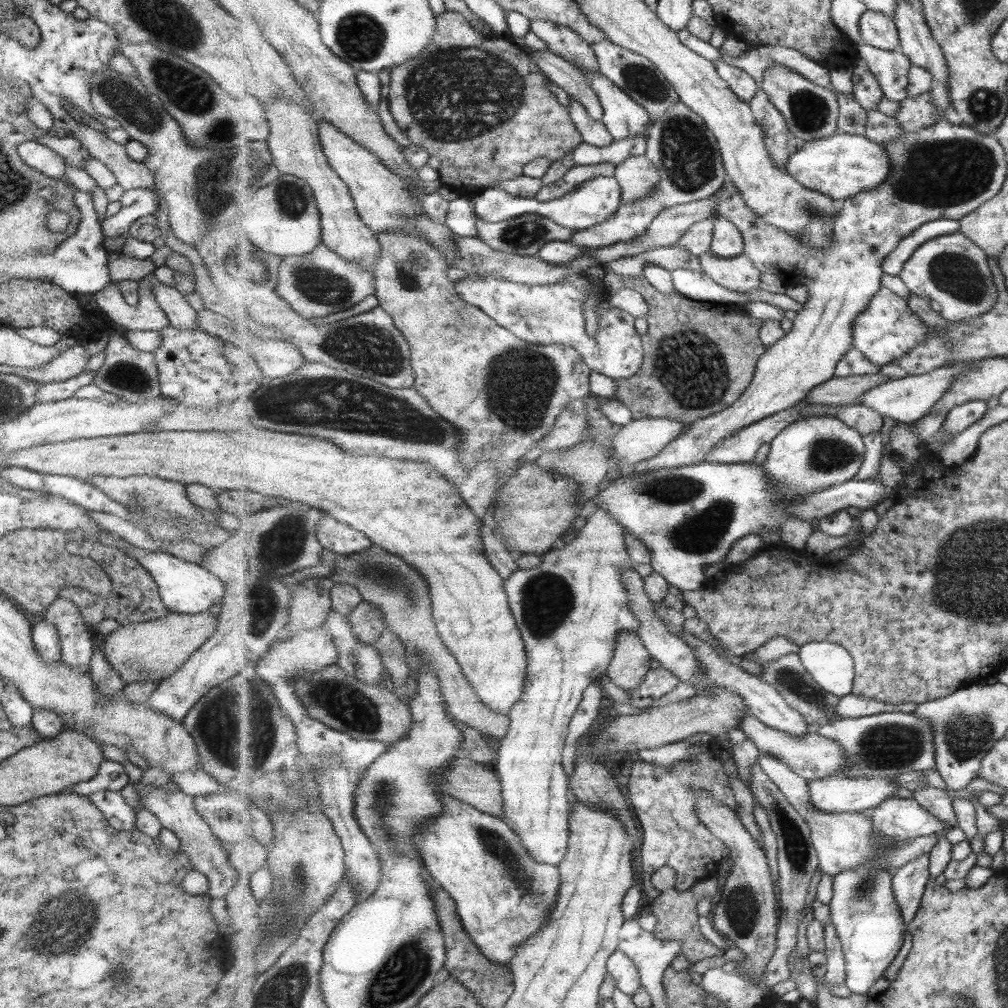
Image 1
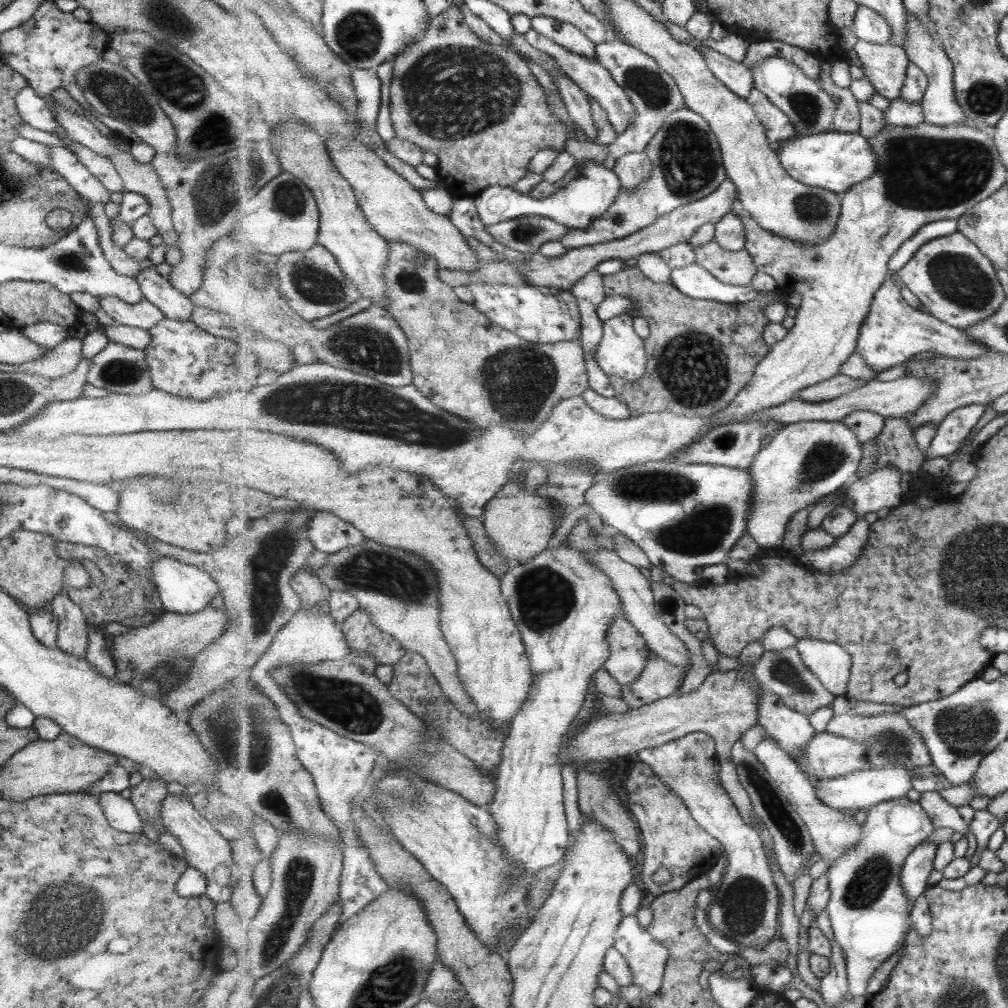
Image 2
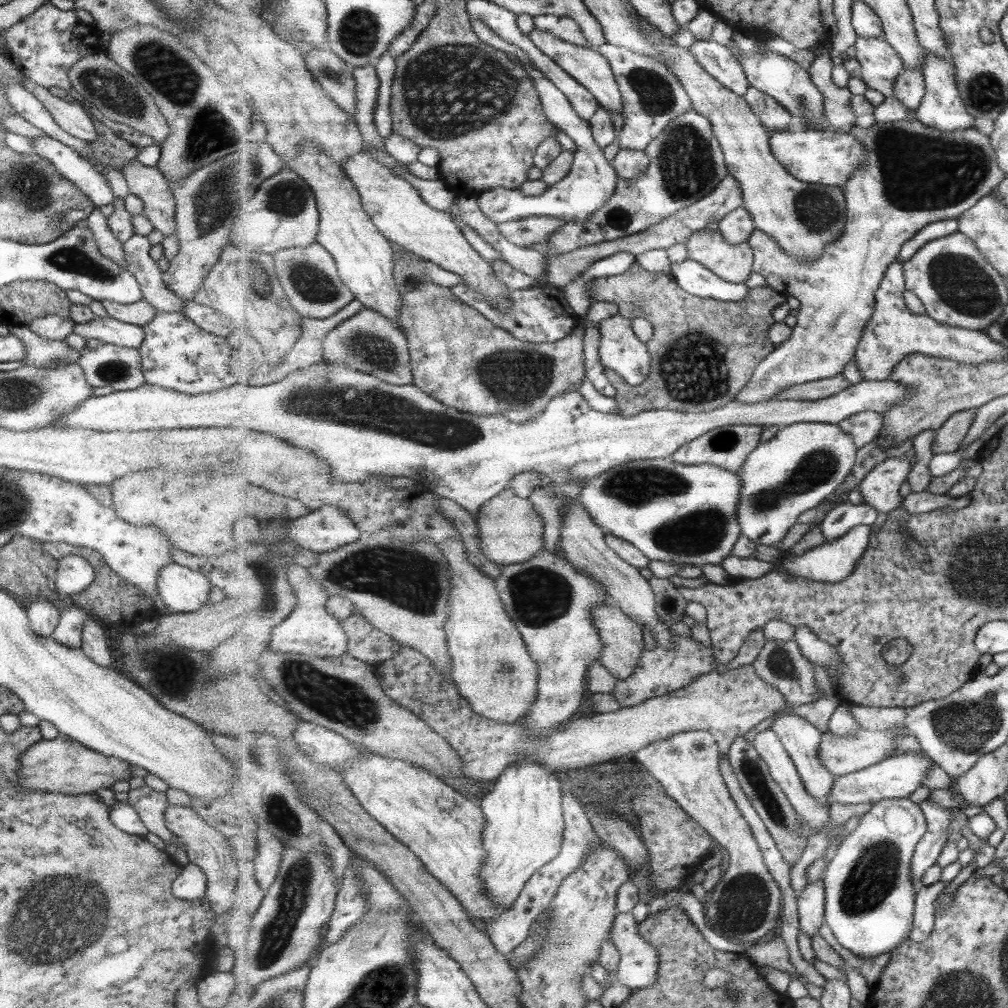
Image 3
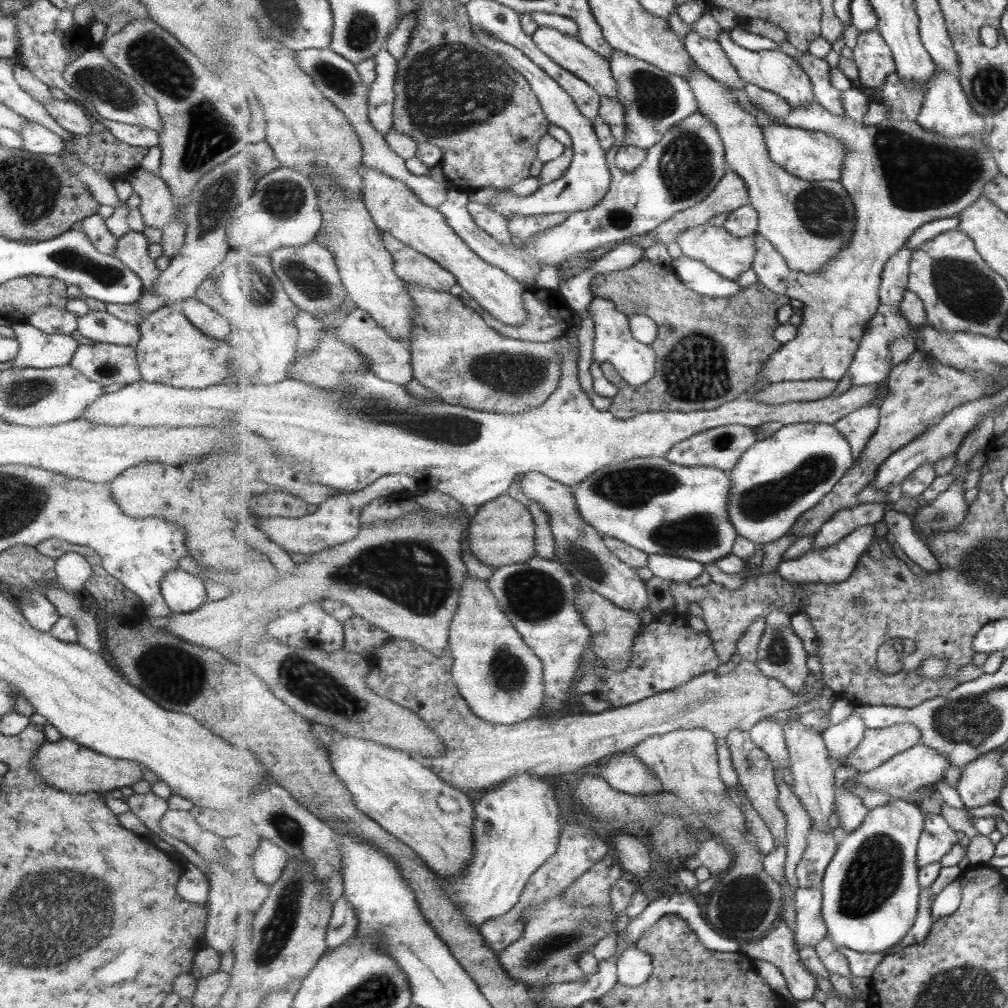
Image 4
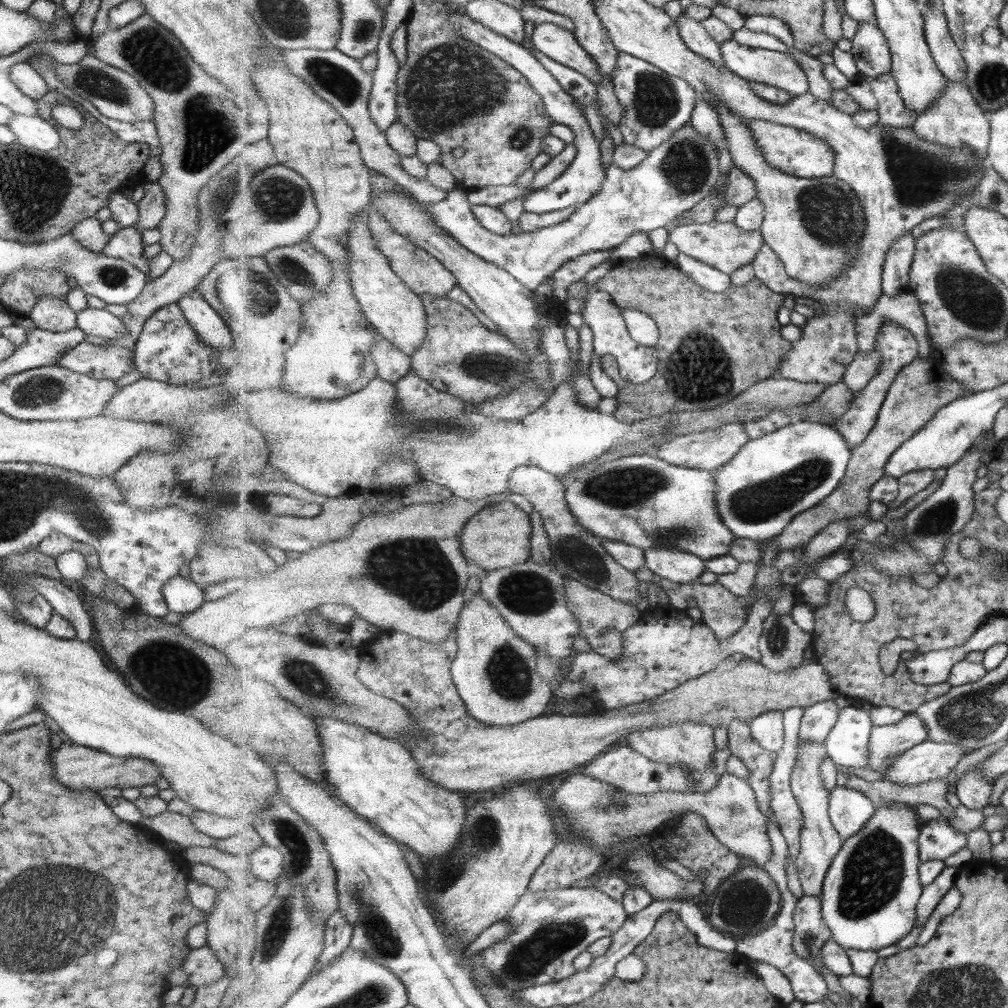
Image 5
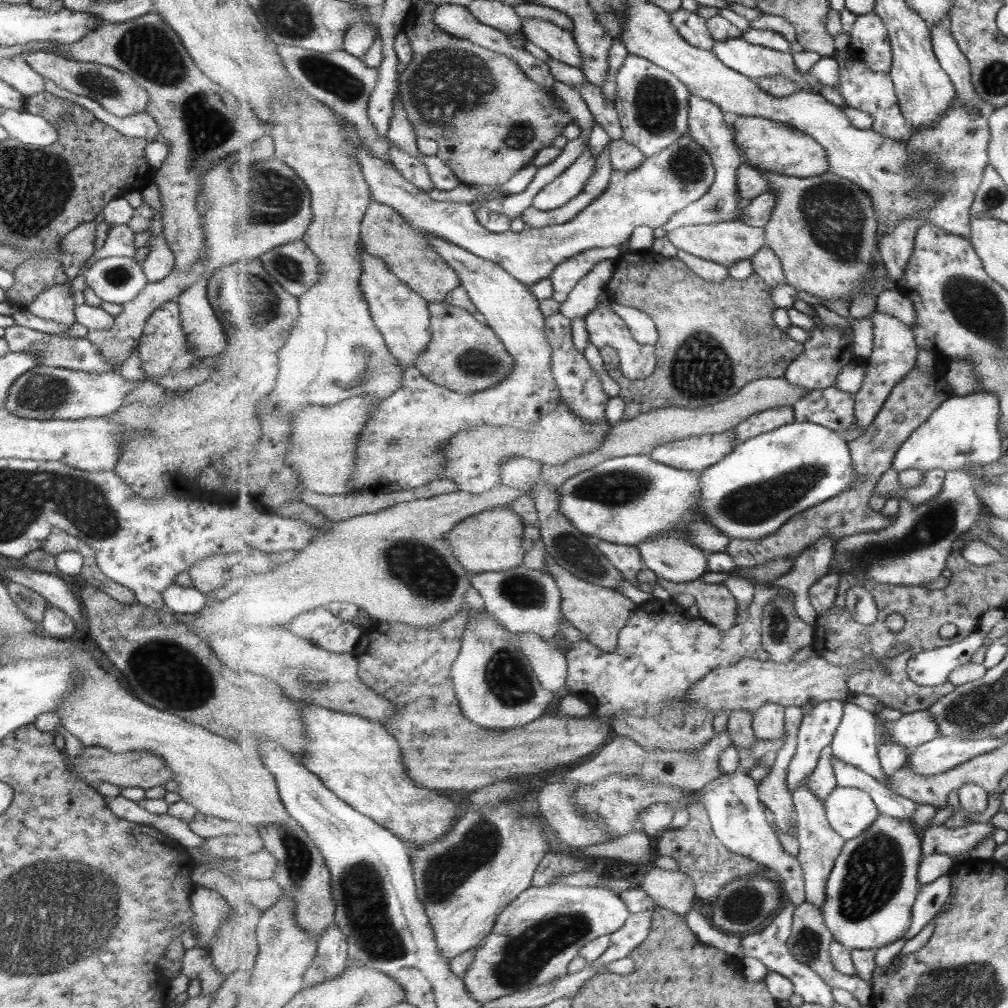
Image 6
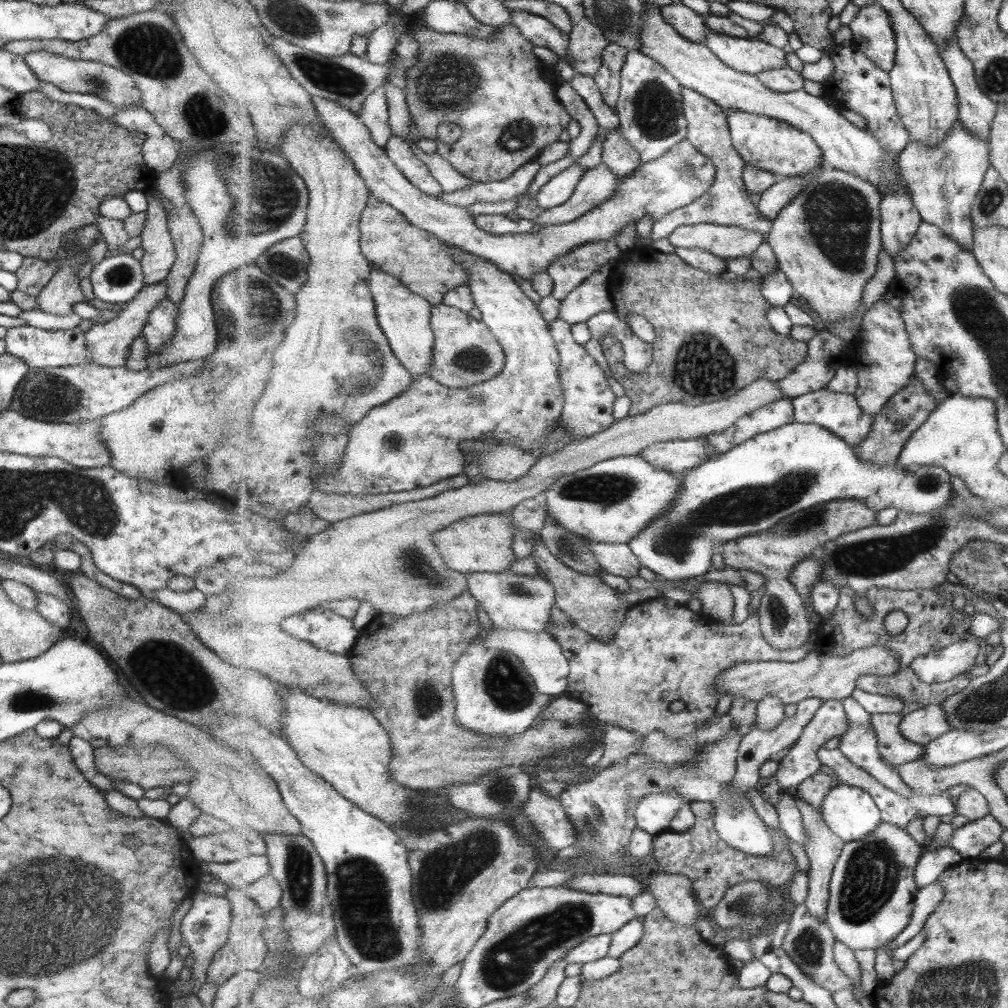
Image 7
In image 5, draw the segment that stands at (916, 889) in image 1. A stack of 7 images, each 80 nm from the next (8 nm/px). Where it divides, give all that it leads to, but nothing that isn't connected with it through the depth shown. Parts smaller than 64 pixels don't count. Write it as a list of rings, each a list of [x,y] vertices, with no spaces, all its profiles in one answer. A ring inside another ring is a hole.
[[[943,817],[924,822],[919,840],[921,862],[945,860],[967,848],[969,834],[959,833]]]

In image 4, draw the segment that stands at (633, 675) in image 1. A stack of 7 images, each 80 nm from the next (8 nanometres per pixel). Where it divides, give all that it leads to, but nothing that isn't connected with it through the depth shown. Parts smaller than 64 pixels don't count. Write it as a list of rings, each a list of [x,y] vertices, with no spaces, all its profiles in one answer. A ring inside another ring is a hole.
[[[579,586],[576,596],[576,608],[582,614],[585,624],[590,628],[592,634],[591,648],[602,660],[604,666],[615,671],[629,668],[636,636],[642,631],[642,627],[645,624],[641,615],[616,606],[611,599],[595,590]]]

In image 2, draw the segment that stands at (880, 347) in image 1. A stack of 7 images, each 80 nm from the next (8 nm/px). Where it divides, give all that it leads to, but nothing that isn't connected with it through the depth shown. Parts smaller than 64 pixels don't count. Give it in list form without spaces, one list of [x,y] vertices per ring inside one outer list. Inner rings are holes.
[[[889,272],[884,285],[876,293],[871,313],[861,328],[856,353],[863,356],[876,376],[904,365],[917,354],[925,352],[933,352],[937,357],[964,360],[975,360],[991,354],[989,347],[985,347],[981,340],[969,335],[968,331],[950,326],[948,322],[943,322],[927,310],[912,307],[902,295],[897,281],[897,272]]]

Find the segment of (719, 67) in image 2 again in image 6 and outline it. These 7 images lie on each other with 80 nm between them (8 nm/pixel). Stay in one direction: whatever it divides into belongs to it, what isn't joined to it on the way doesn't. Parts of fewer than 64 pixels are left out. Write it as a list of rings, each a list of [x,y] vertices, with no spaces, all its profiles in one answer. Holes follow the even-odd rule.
[[[682,7],[681,10],[671,12],[670,15],[674,26],[693,46],[714,51],[716,42],[709,30],[707,18]]]

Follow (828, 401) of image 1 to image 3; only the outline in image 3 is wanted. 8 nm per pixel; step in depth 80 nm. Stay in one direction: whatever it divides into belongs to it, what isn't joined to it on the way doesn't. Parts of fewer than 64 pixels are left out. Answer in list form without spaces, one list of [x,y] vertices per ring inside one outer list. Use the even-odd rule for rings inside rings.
[[[845,375],[833,378],[821,379],[813,382],[806,382],[795,387],[785,389],[779,393],[775,400],[795,400],[795,401],[817,401],[824,400],[837,395],[843,390],[849,389],[852,384]]]

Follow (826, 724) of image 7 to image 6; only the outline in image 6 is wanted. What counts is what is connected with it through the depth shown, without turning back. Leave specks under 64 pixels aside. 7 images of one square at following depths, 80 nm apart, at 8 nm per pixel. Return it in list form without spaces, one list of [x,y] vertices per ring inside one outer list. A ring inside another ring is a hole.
[[[838,700],[823,701],[817,703],[809,714],[804,716],[800,731],[798,734],[798,747],[793,760],[791,761],[787,782],[789,790],[794,790],[809,778],[810,774],[817,768],[822,750],[830,746],[833,737],[836,735],[844,715],[844,705]]]

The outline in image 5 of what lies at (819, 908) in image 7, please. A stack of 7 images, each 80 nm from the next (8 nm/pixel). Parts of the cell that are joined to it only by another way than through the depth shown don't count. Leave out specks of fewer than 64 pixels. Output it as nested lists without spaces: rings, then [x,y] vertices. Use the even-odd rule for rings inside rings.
[[[800,738],[798,751],[799,756],[791,775],[791,784],[799,808],[803,811],[803,830],[801,830],[801,851],[799,851],[799,857],[795,861],[797,869],[799,869],[799,879],[801,879],[804,894],[821,897],[829,868],[831,868],[837,854],[841,852],[846,840],[834,828],[829,816],[830,794],[829,791],[826,791],[820,773],[820,767],[826,759],[825,745],[811,742],[801,743]]]

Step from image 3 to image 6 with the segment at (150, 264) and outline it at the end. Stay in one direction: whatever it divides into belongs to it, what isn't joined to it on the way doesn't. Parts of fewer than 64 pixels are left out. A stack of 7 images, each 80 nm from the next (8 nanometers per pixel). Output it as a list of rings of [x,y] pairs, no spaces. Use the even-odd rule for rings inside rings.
[[[110,224],[103,245],[86,259],[87,264],[107,257],[133,258],[136,248],[133,246],[134,232],[127,225]]]

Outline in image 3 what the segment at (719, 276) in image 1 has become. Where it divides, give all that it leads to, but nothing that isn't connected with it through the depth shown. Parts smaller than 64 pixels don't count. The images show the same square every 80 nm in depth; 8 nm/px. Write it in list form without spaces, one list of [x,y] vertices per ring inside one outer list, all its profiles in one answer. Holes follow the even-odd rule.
[[[701,229],[694,232],[690,240],[686,242],[690,258],[706,266],[709,270],[719,275],[727,282],[735,284],[746,283],[754,271],[754,252],[753,247],[748,243],[729,244],[720,230],[709,231]]]

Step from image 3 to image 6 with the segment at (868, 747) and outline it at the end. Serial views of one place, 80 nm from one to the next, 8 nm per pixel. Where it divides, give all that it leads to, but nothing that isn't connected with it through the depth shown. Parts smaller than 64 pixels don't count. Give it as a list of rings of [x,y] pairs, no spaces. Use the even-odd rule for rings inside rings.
[[[930,710],[904,713],[899,720],[886,724],[884,734],[909,751],[941,736],[940,726]]]

